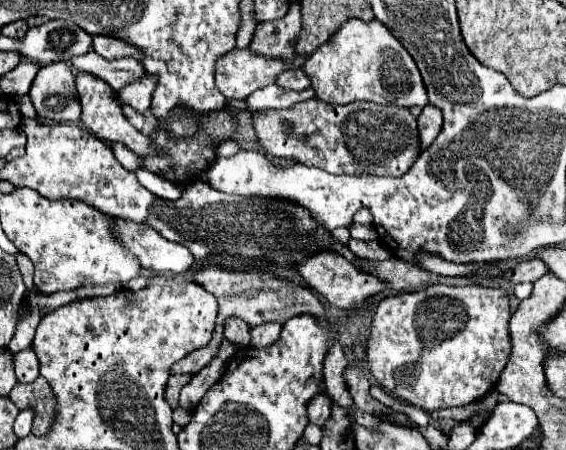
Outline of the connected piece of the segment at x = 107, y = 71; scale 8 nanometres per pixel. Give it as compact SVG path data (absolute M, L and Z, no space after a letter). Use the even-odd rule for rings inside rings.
M88 51L86 55L80 55L80 57L72 57L72 67L100 77L102 81L112 85L114 91L120 91L128 83L134 83L136 79L146 75L144 65L132 57L108 61L108 59L102 59L100 55L96 55L94 51Z

